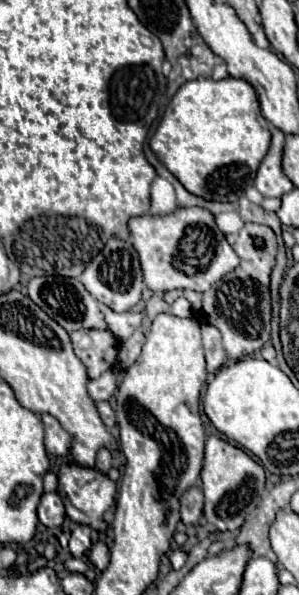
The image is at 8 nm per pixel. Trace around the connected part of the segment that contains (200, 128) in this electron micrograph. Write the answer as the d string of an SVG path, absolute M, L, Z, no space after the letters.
M195 78L185 82L167 106L157 132L151 138L151 150L161 158L169 172L195 196L217 202L237 202L253 184L257 168L271 146L271 124L263 118L255 88L241 78Z

